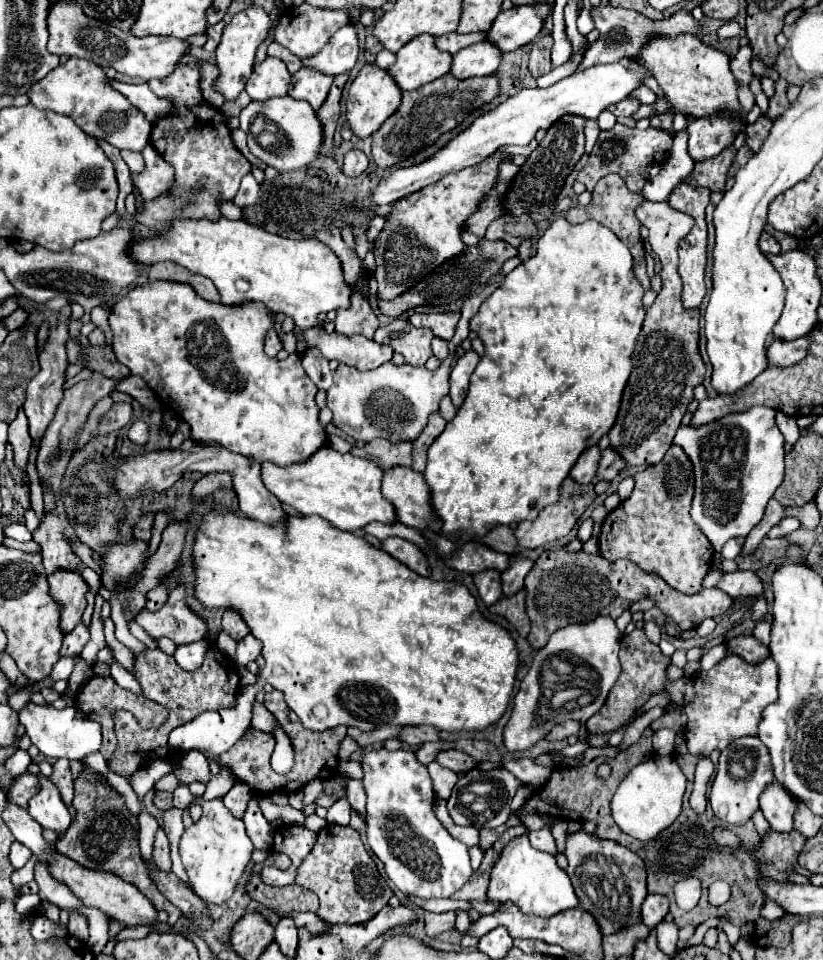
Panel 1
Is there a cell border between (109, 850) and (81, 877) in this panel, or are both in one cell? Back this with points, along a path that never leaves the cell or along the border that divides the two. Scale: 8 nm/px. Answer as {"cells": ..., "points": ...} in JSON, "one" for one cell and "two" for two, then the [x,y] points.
{"cells":"two","points":[[57,853],[74,860],[81,867],[89,868],[93,871],[111,872],[122,880],[133,884],[133,887],[139,888],[143,894]]}

